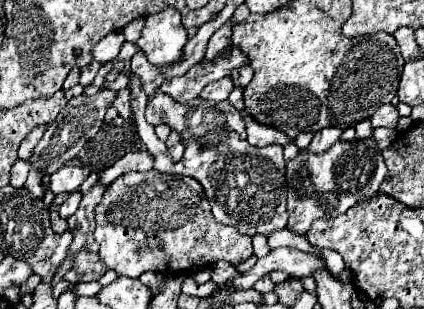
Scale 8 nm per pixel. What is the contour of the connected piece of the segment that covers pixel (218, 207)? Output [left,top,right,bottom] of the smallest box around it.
[130,75,286,235]

